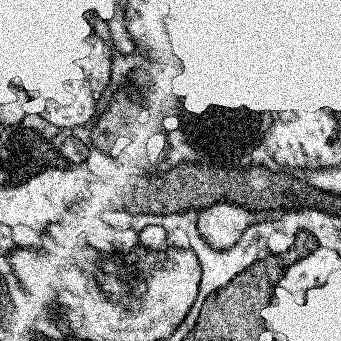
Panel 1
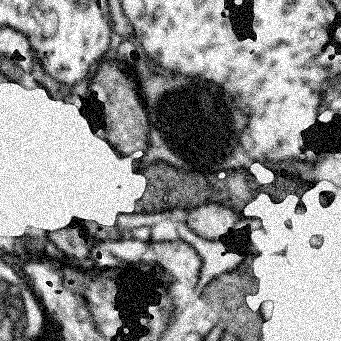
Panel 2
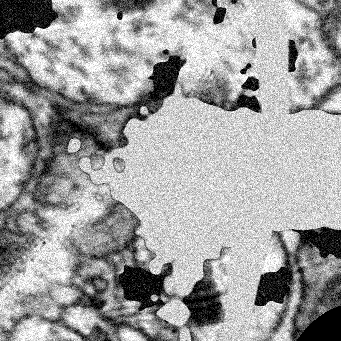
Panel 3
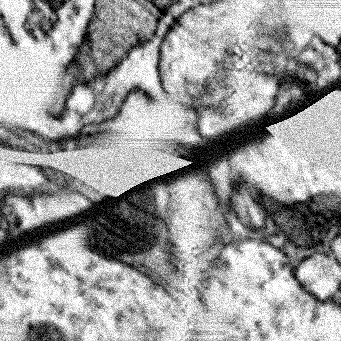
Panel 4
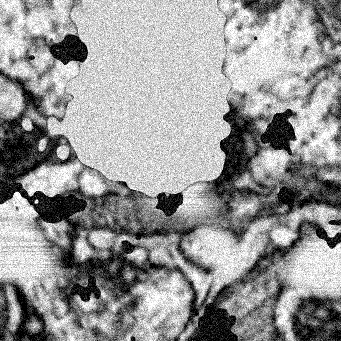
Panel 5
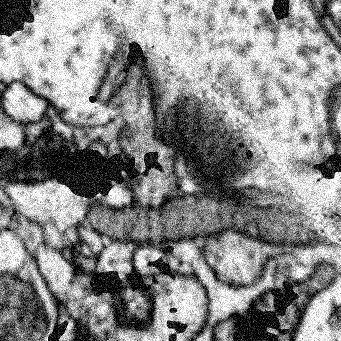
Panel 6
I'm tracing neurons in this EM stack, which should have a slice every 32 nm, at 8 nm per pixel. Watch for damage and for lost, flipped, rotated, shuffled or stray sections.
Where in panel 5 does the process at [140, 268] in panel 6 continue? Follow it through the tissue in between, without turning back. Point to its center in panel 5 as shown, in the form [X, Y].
[137, 257]

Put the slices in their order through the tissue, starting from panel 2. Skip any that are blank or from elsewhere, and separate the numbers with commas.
2, 5, 1, 4, 3, 6

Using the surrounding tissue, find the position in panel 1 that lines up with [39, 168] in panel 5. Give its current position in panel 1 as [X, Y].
[42, 173]

